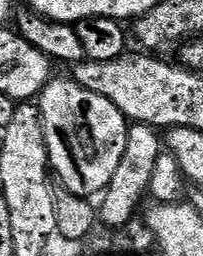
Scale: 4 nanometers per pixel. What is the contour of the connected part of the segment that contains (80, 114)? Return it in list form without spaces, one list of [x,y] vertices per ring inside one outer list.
[[[59,77],[52,78],[37,97],[39,115],[43,118],[47,152],[51,158],[51,171],[69,193],[95,197],[107,190],[121,153],[125,153],[129,120],[108,99],[82,97],[63,99],[63,83]]]

